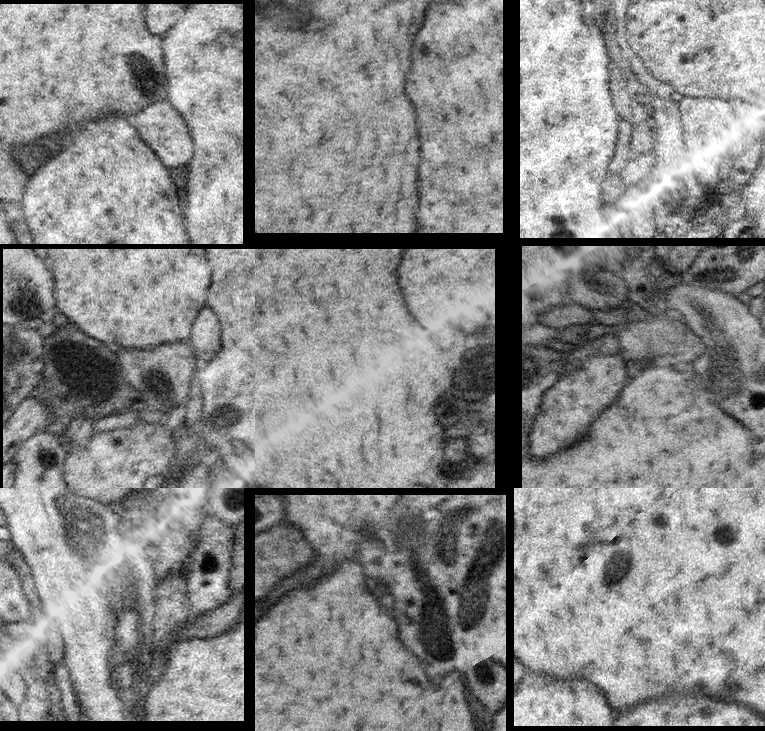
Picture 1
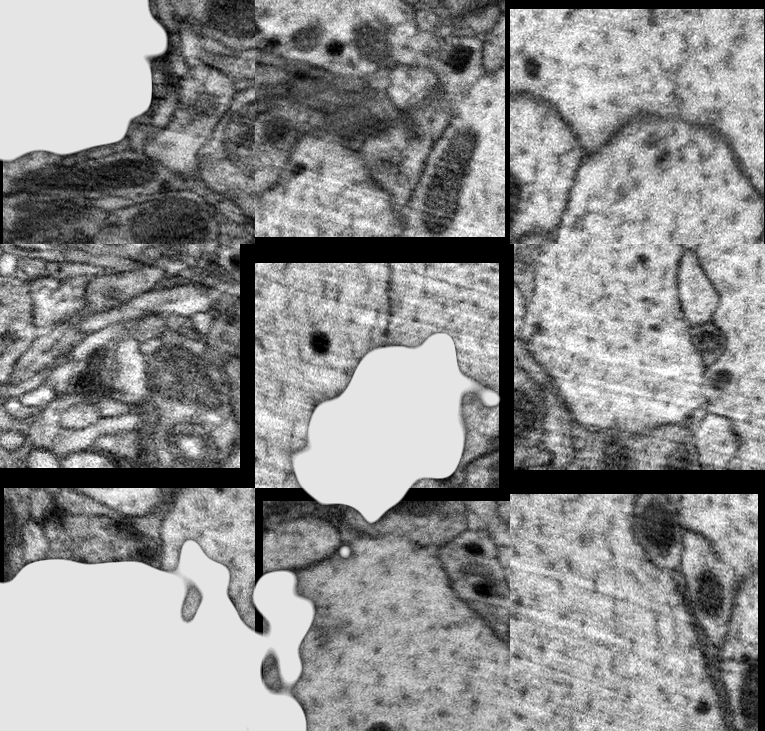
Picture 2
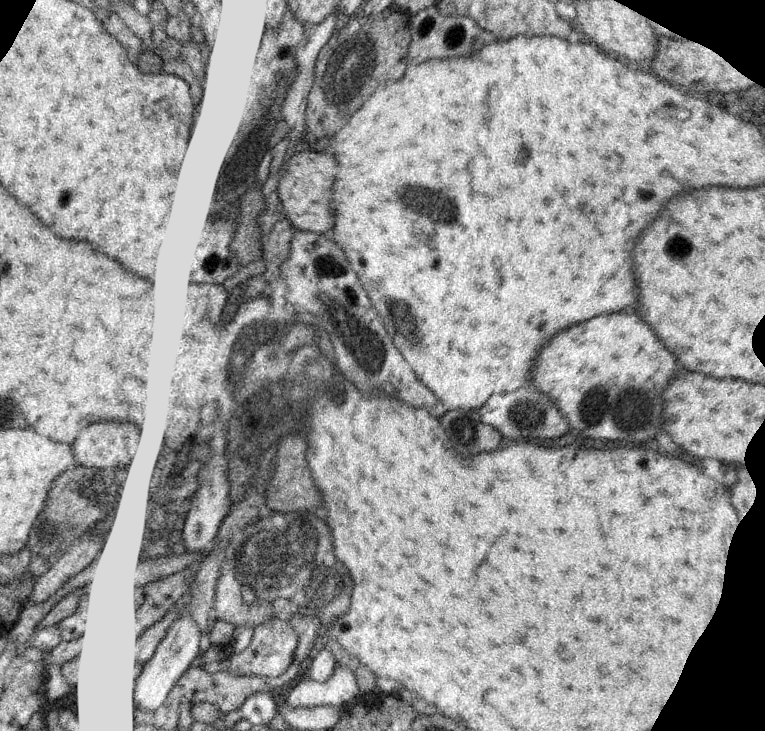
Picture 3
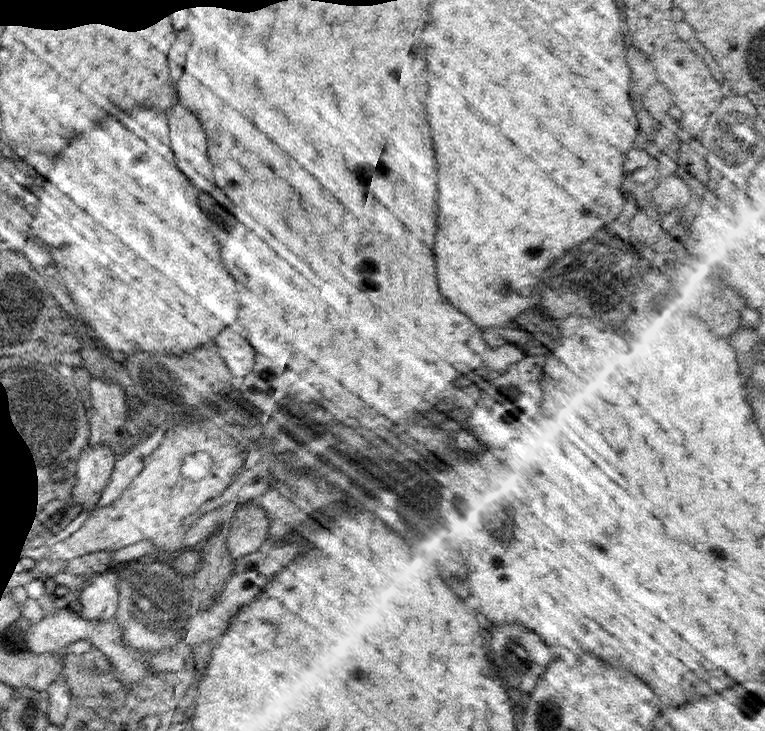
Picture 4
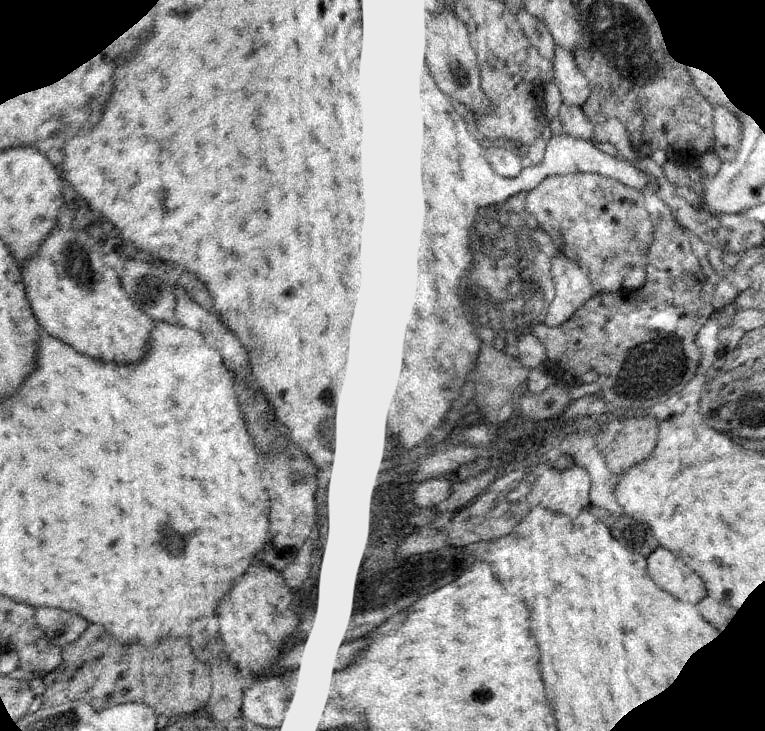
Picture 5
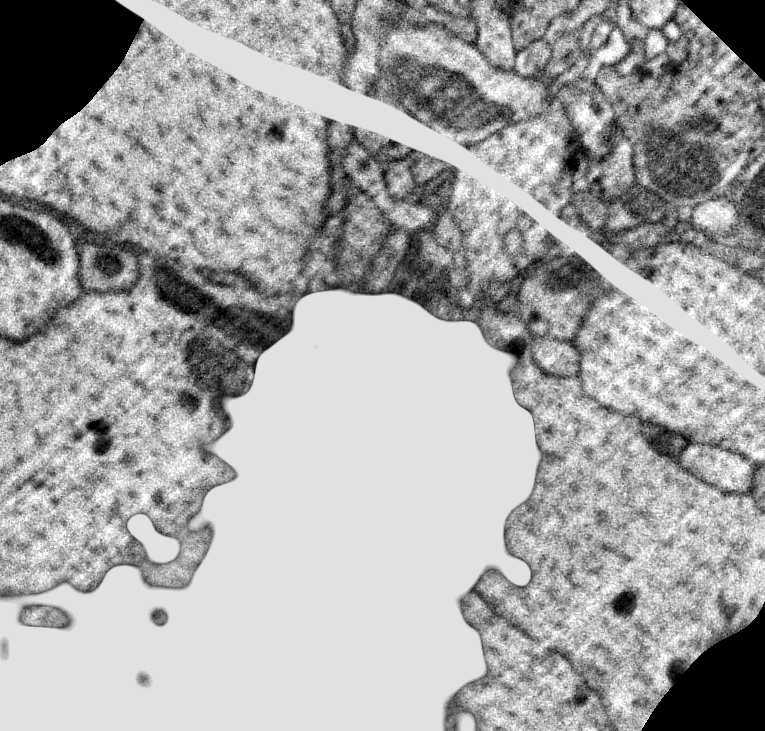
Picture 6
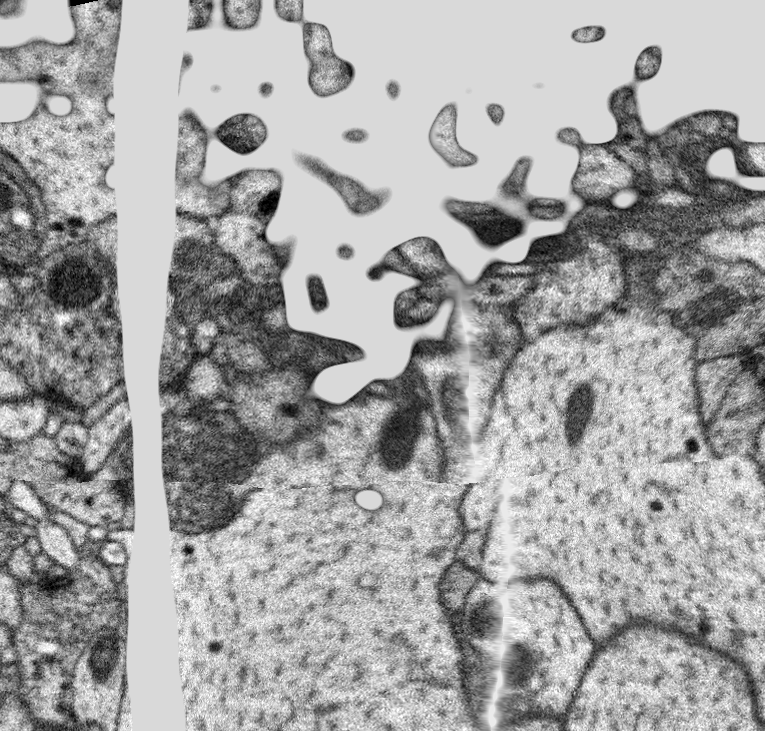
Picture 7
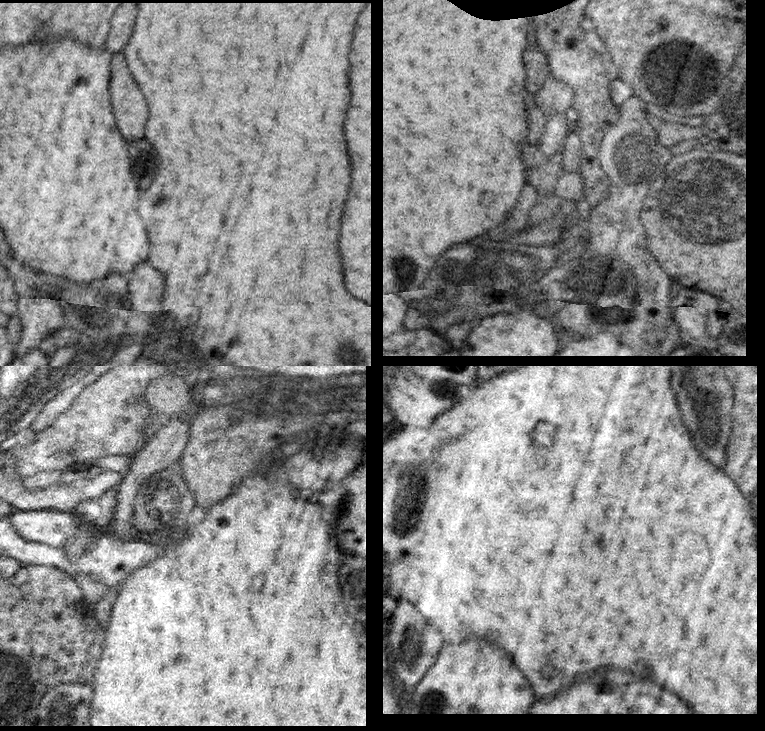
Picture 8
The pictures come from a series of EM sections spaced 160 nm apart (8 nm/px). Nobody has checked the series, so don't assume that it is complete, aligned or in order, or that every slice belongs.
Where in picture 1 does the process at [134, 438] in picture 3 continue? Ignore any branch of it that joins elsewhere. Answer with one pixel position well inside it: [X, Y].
[205, 340]

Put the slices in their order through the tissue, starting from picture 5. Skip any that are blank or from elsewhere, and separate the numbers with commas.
5, 7, 3, 2, 8, 4, 6, 1

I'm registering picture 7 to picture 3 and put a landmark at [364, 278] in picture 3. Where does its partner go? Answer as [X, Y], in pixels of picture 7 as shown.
[498, 425]

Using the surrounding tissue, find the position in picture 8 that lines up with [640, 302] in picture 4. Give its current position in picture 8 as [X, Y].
[574, 316]

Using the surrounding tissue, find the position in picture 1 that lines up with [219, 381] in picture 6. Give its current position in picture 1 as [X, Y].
[457, 523]

